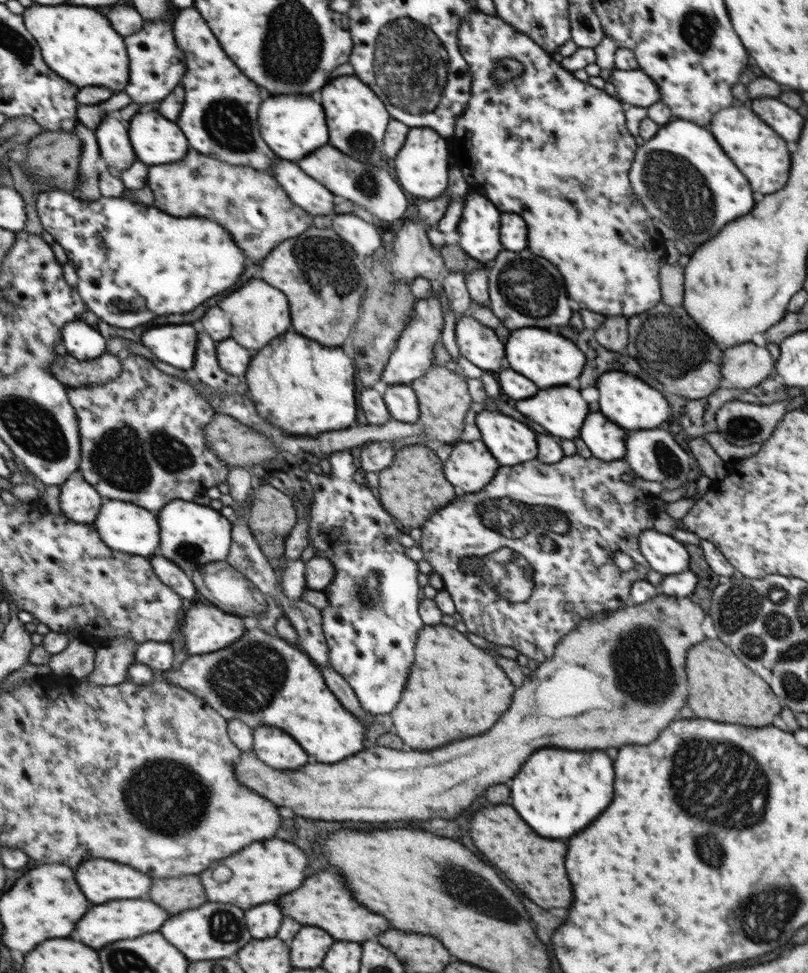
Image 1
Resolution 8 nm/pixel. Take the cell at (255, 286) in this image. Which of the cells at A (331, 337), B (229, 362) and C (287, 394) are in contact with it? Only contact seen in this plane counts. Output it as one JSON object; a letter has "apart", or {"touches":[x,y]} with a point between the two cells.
{"A":{"touches":[283,293]},"B":{"touches":[241,345]},"C":{"touches":[272,339]}}

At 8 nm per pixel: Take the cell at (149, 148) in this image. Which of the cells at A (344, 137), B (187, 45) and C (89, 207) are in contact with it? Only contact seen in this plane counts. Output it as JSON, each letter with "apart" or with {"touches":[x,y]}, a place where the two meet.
{"A":"apart","B":{"touches":[183,132]},"C":"apart"}

